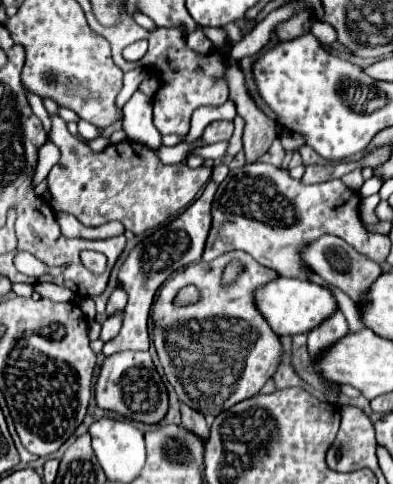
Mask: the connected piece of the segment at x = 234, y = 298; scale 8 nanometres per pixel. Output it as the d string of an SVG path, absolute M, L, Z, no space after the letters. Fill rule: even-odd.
M229 251L211 263L191 263L172 273L163 283L153 307L153 343L181 403L199 413L219 415L235 403L257 395L267 379L273 377L283 357L283 345L257 309L255 291L277 277L277 271L263 267L249 253ZM231 259L243 261L247 271L235 285L225 289L221 287L221 273ZM189 283L199 287L201 303L181 309L173 307L175 293Z

